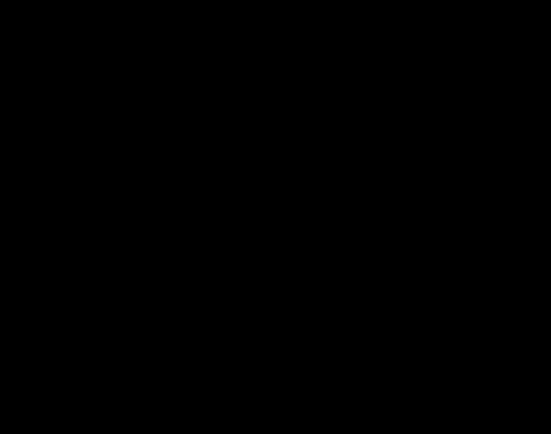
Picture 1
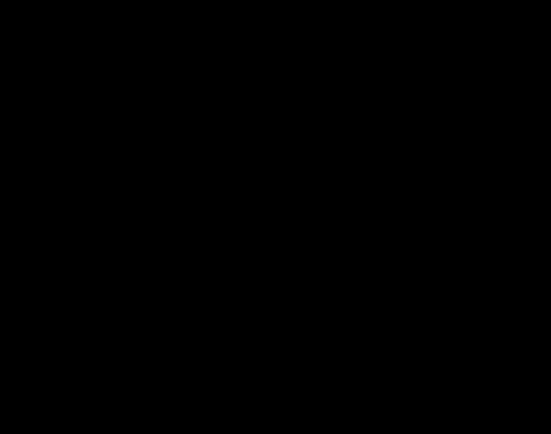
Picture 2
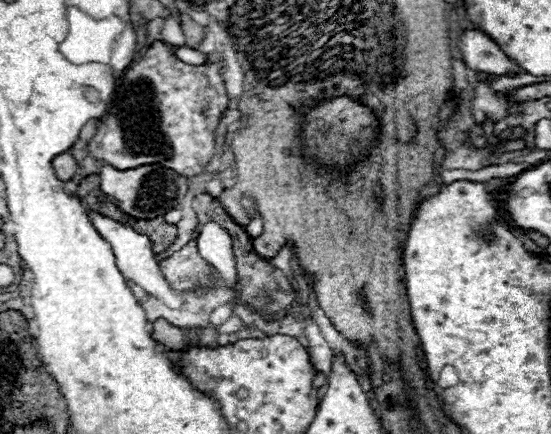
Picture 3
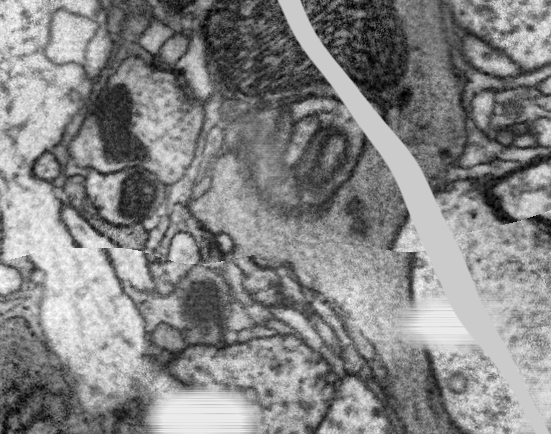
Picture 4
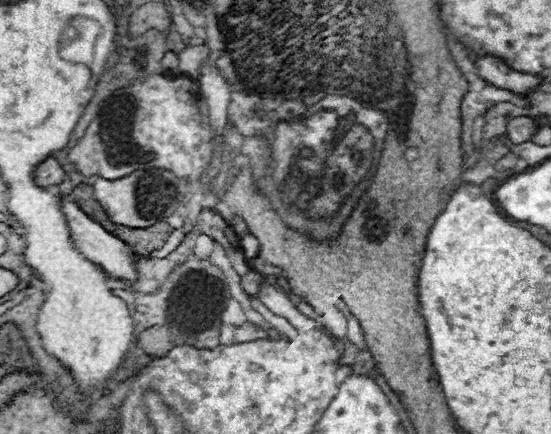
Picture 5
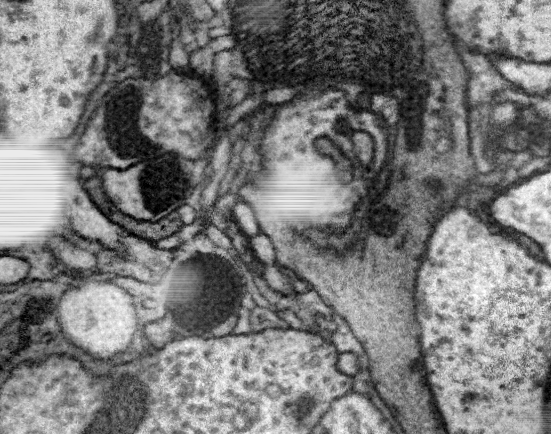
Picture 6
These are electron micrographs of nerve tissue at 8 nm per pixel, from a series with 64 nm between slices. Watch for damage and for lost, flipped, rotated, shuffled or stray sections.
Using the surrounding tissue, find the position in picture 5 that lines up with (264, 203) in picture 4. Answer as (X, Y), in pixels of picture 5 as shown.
(284, 202)

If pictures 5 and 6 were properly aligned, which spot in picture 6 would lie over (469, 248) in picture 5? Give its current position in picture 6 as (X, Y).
(460, 257)

